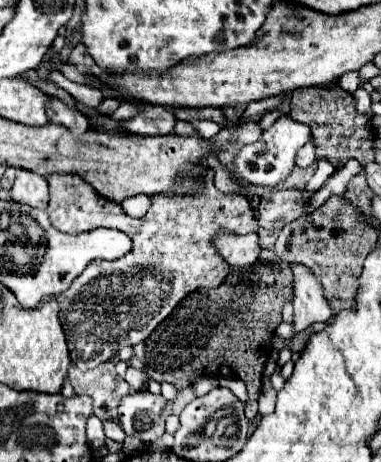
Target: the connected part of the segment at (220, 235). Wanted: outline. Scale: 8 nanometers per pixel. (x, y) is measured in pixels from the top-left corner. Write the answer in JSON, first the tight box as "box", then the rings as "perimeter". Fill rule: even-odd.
{"box":[213,231,259,267],"perimeter":[[[217,231],[213,237],[213,245],[233,267],[251,267],[259,259],[257,233],[239,235],[233,231]]]}

